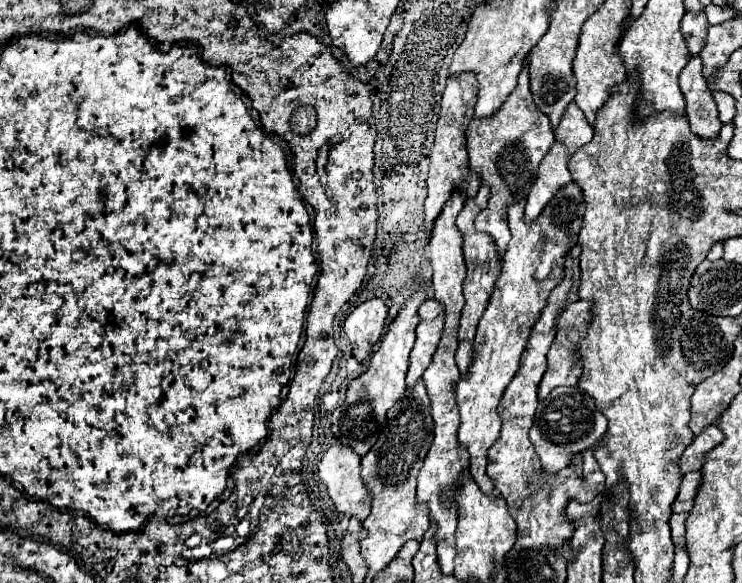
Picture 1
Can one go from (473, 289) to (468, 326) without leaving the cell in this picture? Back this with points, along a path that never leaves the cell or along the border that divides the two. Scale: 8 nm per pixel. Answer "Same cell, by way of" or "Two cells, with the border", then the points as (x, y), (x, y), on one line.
Same cell, by way of (469, 295)

